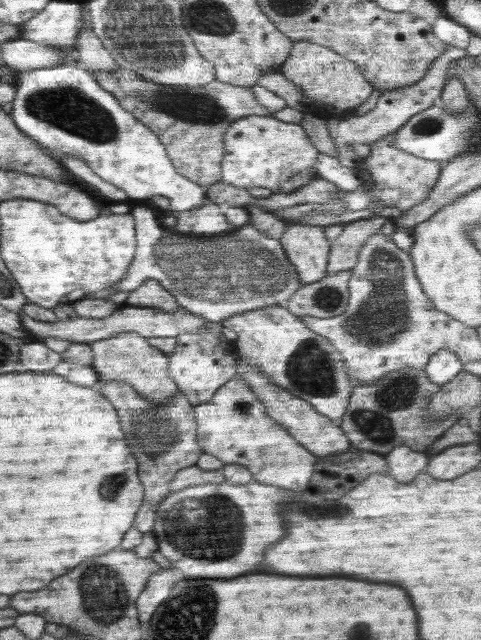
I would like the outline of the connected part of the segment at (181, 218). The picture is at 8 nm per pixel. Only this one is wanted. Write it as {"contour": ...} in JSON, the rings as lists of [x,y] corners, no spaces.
{"contour":[[[208,201],[202,207],[194,211],[174,211],[172,214],[176,217],[176,227],[173,229],[181,234],[208,234],[218,235],[229,233],[236,229],[227,220],[223,207],[217,203]]]}

